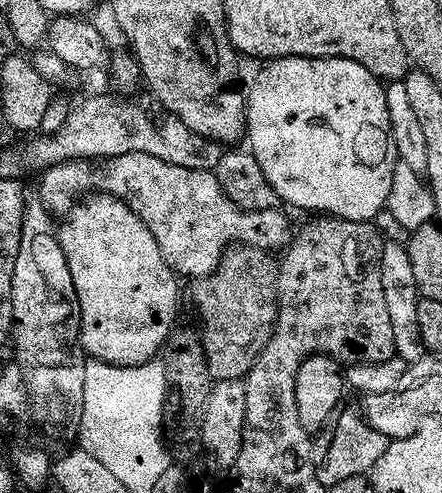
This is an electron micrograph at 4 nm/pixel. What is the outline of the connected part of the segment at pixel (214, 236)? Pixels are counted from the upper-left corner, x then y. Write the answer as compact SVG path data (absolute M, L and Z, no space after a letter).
M227 195L222 198L124 198L124 201L136 211L148 232L152 232L160 248L160 256L170 265L170 269L179 276L187 274L190 280L203 278L214 271L222 261L224 251L235 244L278 252L289 246L292 237L292 226L290 230L290 222L282 208L240 210L232 204L232 200L228 200Z

